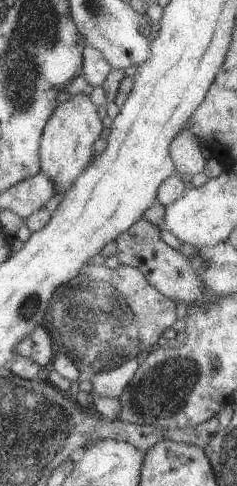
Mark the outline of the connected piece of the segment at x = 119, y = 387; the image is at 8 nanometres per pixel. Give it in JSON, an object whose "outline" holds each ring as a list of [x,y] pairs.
{"outline":[[[134,357],[115,369],[100,371],[100,374],[89,376],[88,378],[93,384],[92,395],[108,396],[108,398],[116,396],[116,398],[119,398],[128,382],[132,380],[138,367],[139,364]]]}

